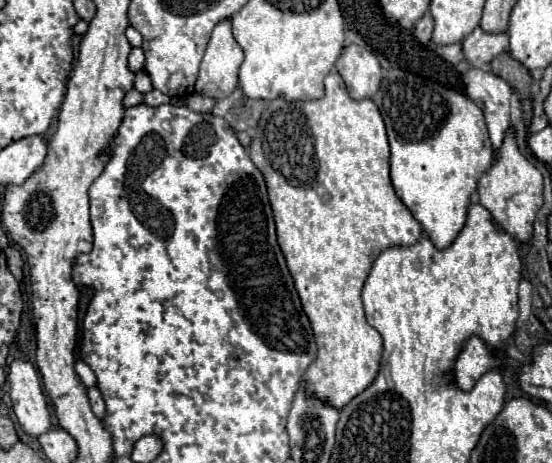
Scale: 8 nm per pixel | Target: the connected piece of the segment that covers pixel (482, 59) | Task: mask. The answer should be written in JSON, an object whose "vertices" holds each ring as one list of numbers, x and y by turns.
{"vertices":[[478,27,462,43,466,67,488,65,496,55,500,55,506,49,508,49,506,33,484,33]]}

